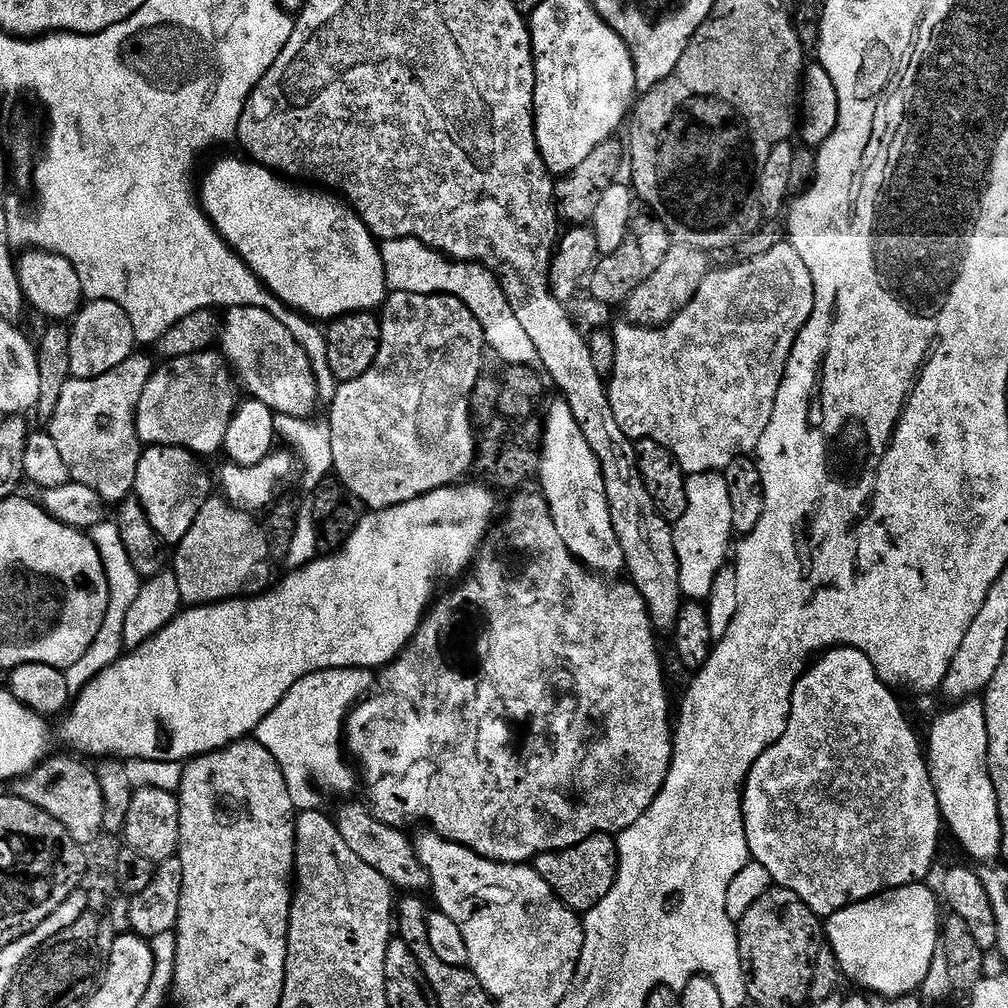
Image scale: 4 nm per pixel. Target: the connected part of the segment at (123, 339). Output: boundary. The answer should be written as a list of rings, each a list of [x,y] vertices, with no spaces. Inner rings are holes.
[[[93,300],[85,303],[75,316],[76,321],[70,324],[69,338],[70,370],[75,379],[89,380],[106,374],[133,355],[137,347],[136,331],[122,306],[109,300]]]

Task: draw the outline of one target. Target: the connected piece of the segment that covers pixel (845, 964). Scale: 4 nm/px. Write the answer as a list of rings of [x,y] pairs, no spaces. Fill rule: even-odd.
[[[921,882],[891,888],[827,917],[827,947],[836,955],[841,973],[860,987],[857,989],[891,998],[911,996],[923,985],[926,974],[930,974],[930,962],[934,962],[934,950],[940,944],[942,931],[941,905],[937,893],[932,893],[928,886]]]

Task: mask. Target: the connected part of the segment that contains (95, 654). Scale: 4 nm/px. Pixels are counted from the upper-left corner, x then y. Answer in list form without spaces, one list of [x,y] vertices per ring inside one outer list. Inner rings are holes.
[[[114,522],[98,524],[90,529],[92,540],[98,546],[98,554],[102,558],[102,566],[106,570],[106,582],[110,590],[110,602],[106,606],[106,618],[102,618],[102,630],[98,630],[98,638],[90,645],[90,650],[78,658],[74,666],[63,669],[69,693],[79,694],[102,670],[106,670],[115,660],[124,655],[126,649],[122,638],[122,629],[126,626],[126,614],[134,598],[138,598],[142,578],[138,570],[134,570],[130,562],[130,554],[126,554],[126,546],[122,546],[122,534],[118,534],[118,526]]]

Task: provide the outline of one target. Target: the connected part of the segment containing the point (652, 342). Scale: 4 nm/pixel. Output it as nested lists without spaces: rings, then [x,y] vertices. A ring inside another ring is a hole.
[[[781,242],[773,248],[766,249],[761,256],[756,256],[753,260],[744,260],[733,268],[709,271],[702,286],[698,286],[698,294],[694,294],[692,301],[663,328],[641,328],[640,325],[631,322],[618,325],[614,328],[617,361],[614,362],[613,374],[606,387],[614,418],[618,418],[618,426],[622,426],[622,434],[629,436],[633,442],[653,440],[666,446],[666,450],[670,450],[670,454],[674,454],[674,458],[680,463],[685,477],[703,472],[720,472],[728,468],[730,462],[751,457],[762,442],[762,434],[766,434],[766,426],[770,426],[772,421],[778,390],[784,381],[786,366],[792,356],[796,339],[799,338],[801,330],[808,325],[808,320],[813,314],[814,278],[810,278],[810,269],[806,267],[806,262],[802,262],[798,250],[794,250],[792,244]]]

